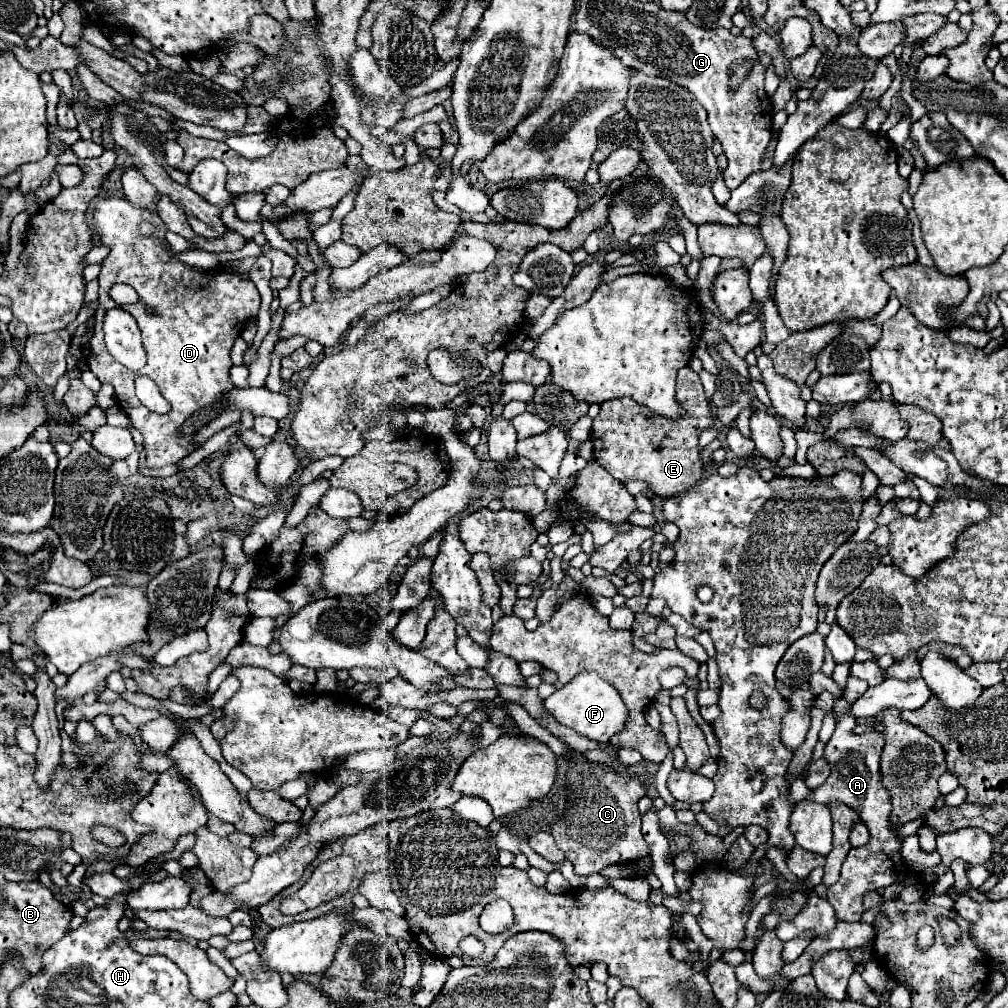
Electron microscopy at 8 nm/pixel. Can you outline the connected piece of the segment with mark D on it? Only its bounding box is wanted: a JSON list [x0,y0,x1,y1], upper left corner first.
[86,198,260,468]

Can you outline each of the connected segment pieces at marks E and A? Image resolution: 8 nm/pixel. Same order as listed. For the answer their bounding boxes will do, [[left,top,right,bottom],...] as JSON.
[[592,366,714,498],[806,698,912,922]]

